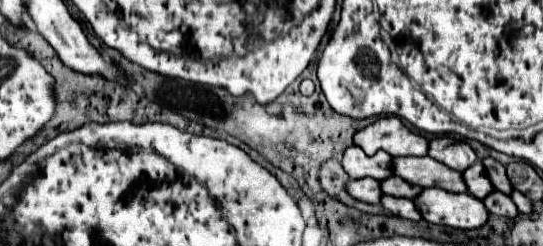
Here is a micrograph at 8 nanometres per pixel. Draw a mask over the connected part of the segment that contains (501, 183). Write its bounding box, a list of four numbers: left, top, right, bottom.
[482,158,514,196]

